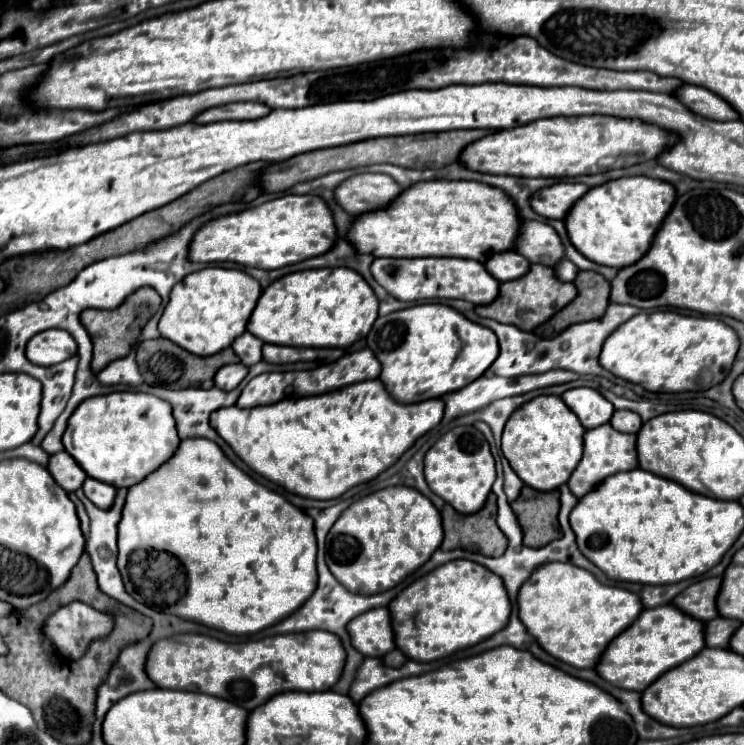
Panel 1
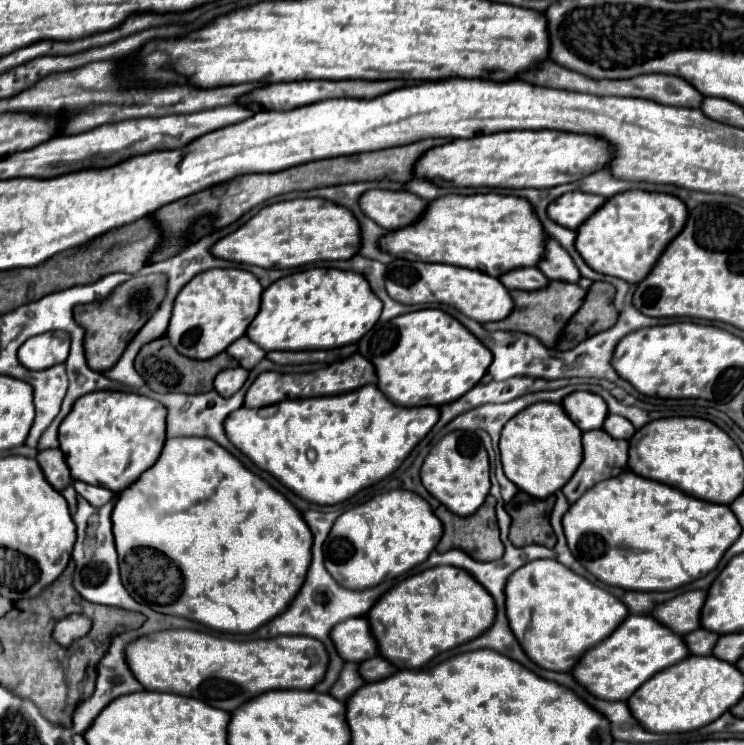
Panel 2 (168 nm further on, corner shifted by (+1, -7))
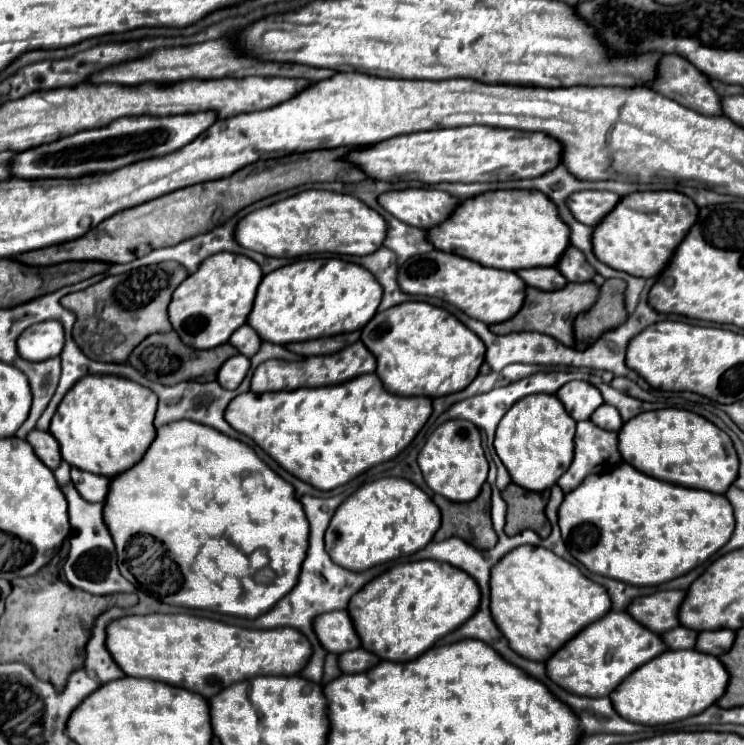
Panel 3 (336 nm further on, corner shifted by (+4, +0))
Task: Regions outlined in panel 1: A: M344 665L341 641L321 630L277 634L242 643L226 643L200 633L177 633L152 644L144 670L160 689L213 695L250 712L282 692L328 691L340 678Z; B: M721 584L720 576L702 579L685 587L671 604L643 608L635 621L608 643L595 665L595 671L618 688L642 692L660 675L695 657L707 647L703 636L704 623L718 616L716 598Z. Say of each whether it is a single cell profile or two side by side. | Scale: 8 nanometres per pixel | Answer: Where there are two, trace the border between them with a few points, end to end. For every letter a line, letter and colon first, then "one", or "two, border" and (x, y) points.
A: one
B: two, border (671, 604), (687, 614), (703, 623)

